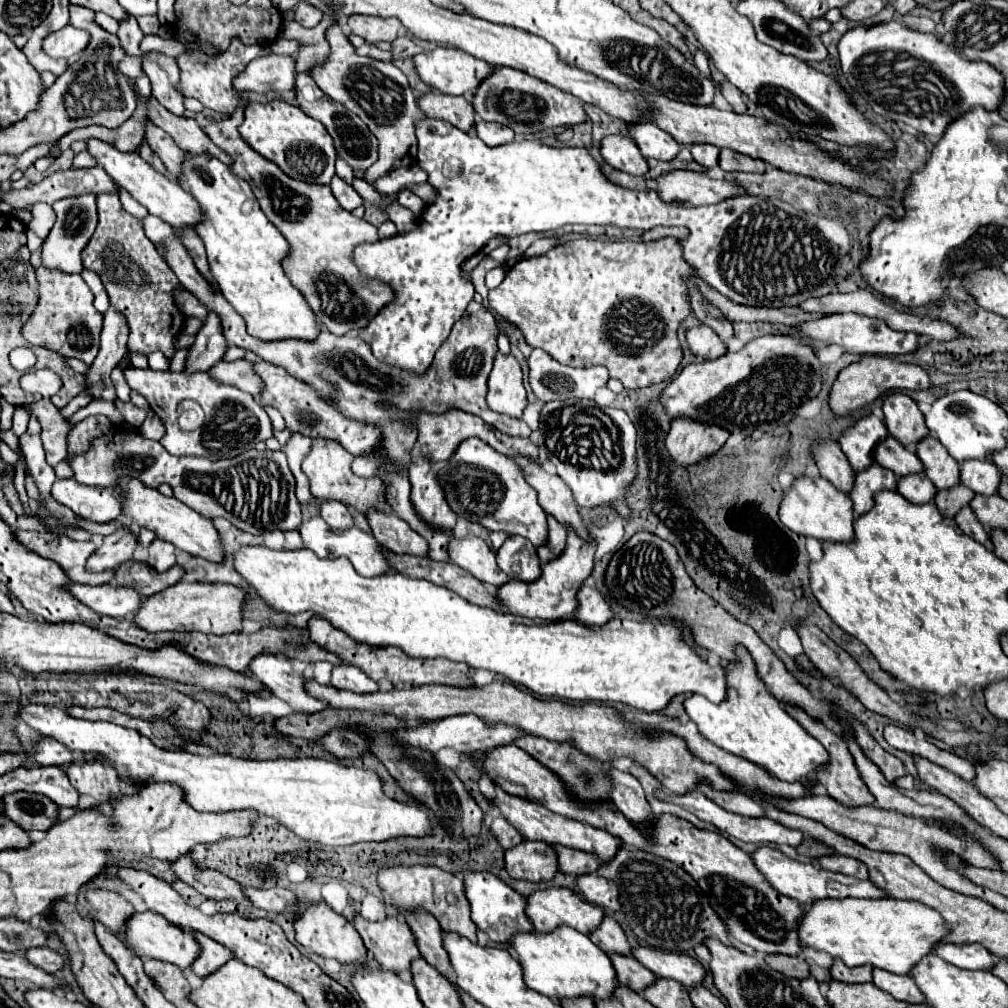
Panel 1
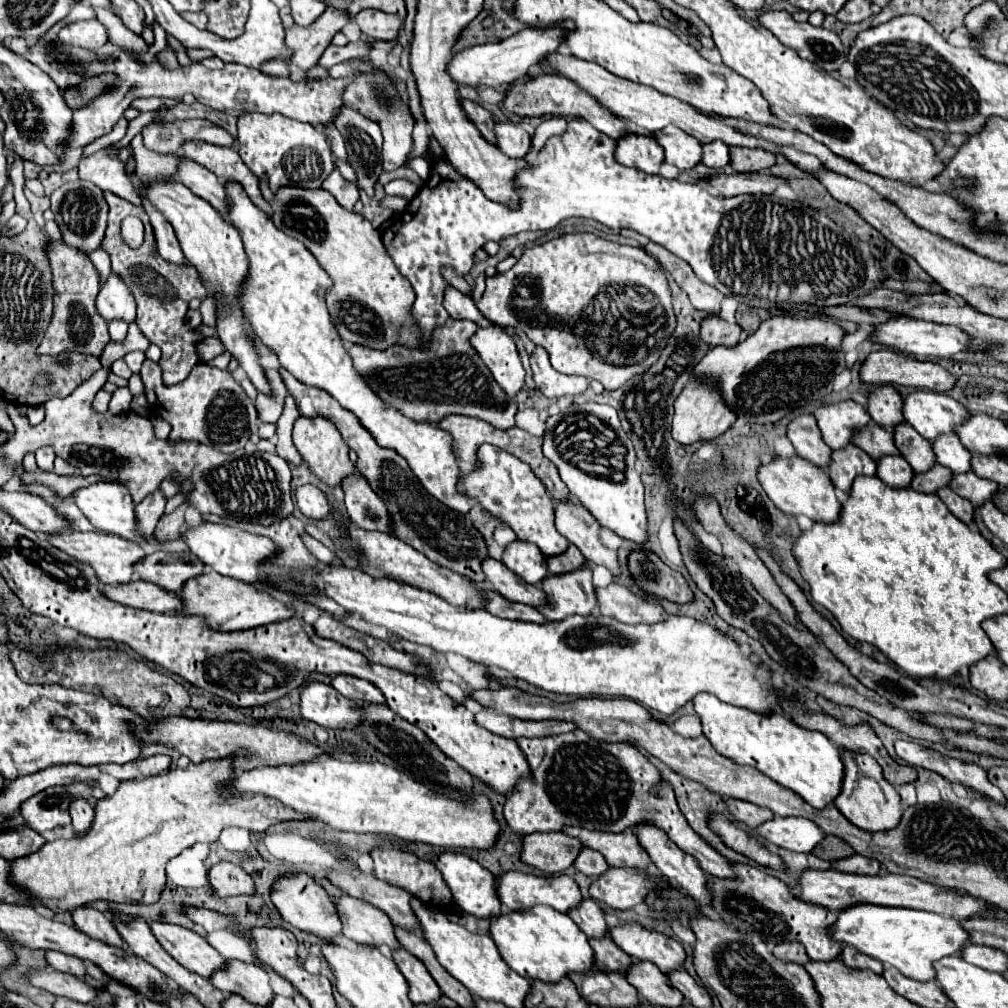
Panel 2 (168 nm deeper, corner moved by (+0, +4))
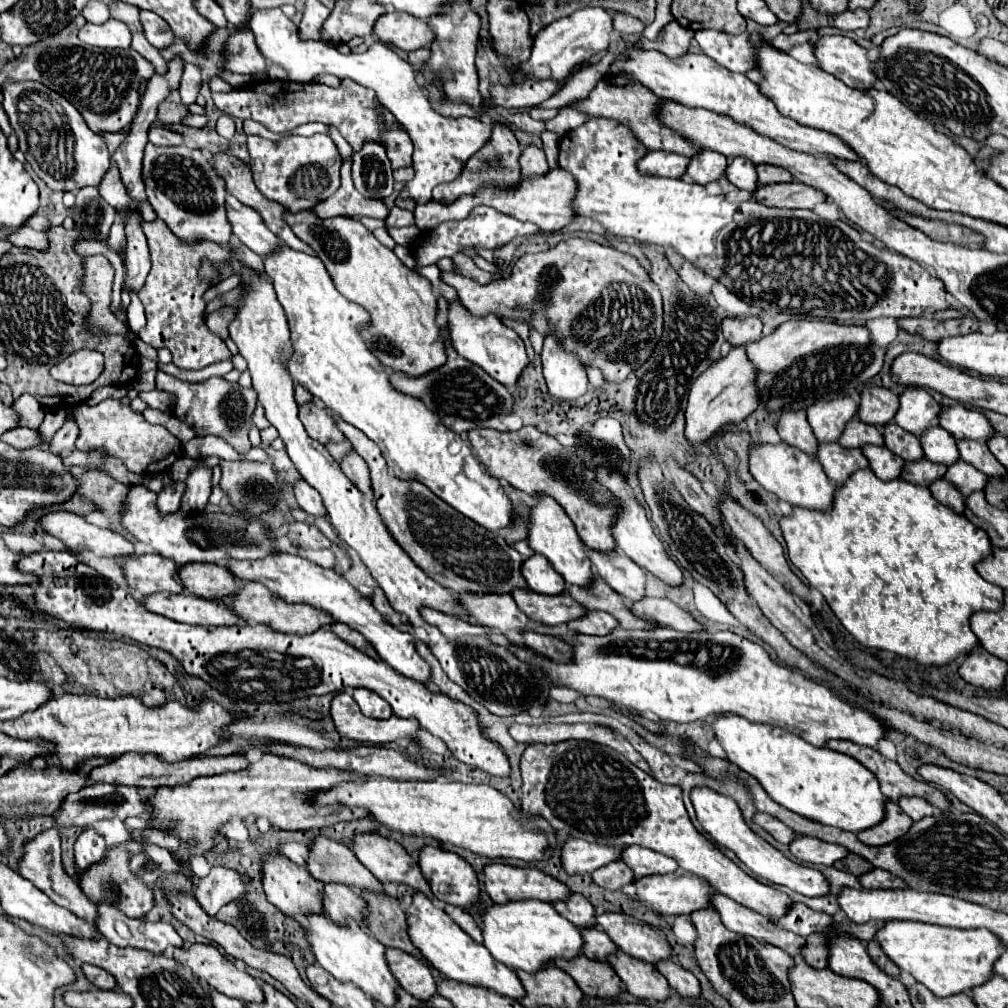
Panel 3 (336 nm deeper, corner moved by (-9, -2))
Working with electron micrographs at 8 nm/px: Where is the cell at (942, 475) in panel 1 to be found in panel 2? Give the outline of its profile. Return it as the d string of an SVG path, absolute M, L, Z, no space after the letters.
M900 423L894 427L892 433L894 433L894 445L898 447L900 455L910 463L914 473L924 473L926 469L930 469L930 465L936 463L930 441L920 437L914 429L910 429L910 425Z

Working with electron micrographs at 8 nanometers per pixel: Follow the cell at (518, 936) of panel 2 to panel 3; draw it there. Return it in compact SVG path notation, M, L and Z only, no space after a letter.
M525 899L511 901L507 905L493 905L483 913L483 943L491 955L511 967L527 973L537 973L555 959L577 959L583 955L583 935L581 931L563 919L551 903Z

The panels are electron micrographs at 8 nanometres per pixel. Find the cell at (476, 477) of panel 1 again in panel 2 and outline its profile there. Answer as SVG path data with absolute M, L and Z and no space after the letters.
M482 445L478 449L480 467L476 467L474 473L462 475L460 489L474 501L486 507L494 517L502 519L506 525L514 529L520 541L528 541L538 545L538 549L546 557L556 557L568 549L566 537L562 537L554 527L554 501L548 495L546 487L538 477L532 473L532 469L518 461L514 455L494 447L494 445Z

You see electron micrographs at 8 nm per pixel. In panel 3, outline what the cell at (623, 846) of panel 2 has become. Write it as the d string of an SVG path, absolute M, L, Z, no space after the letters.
M629 845L621 851L621 861L631 867L631 871L635 873L635 877L643 877L643 875L665 875L665 873L673 873L677 871L677 863L671 861L669 857L665 857L663 853L655 853L649 851L647 847L641 845Z

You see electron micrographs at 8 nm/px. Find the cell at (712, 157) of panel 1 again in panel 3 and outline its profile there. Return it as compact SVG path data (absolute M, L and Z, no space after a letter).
M735 157L729 165L727 165L727 171L725 171L727 179L739 187L739 189L745 189L745 191L753 191L757 187L757 175L755 175L755 165L749 161L749 159L739 159Z

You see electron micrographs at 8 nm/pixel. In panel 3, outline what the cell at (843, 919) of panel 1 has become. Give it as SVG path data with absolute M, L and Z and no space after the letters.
M885 921L875 933L875 941L901 971L911 973L937 997L963 993L985 983L1003 951L1003 943L987 929L951 929L919 921Z

